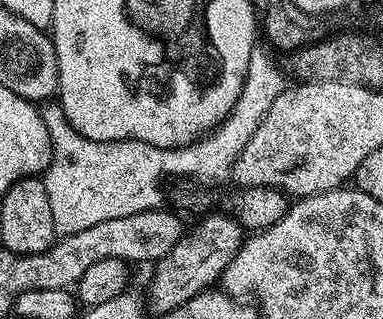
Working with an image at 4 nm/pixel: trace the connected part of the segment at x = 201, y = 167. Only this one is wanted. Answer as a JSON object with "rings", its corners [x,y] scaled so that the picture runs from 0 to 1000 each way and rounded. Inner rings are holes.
{"rings":[[[666,135],[632,292],[590,379],[525,439],[475,464],[420,464],[360,436],[232,439],[178,382],[159,326],[112,323],[104,348],[136,433],[136,508],[107,561],[125,596],[125,649],[136,658],[144,730],[154,743],[185,740],[209,721],[230,721],[230,708],[251,708],[251,696],[282,696],[282,683],[334,683],[334,671],[394,661],[420,643],[413,636],[423,627],[431,552],[478,552],[527,577],[559,577],[587,552],[593,561],[611,536],[627,470],[648,458],[648,433],[668,420],[668,395],[689,382],[689,357],[710,345],[710,320],[721,320],[752,270],[749,241],[742,226],[736,241],[713,172],[718,166],[692,135]]]}

